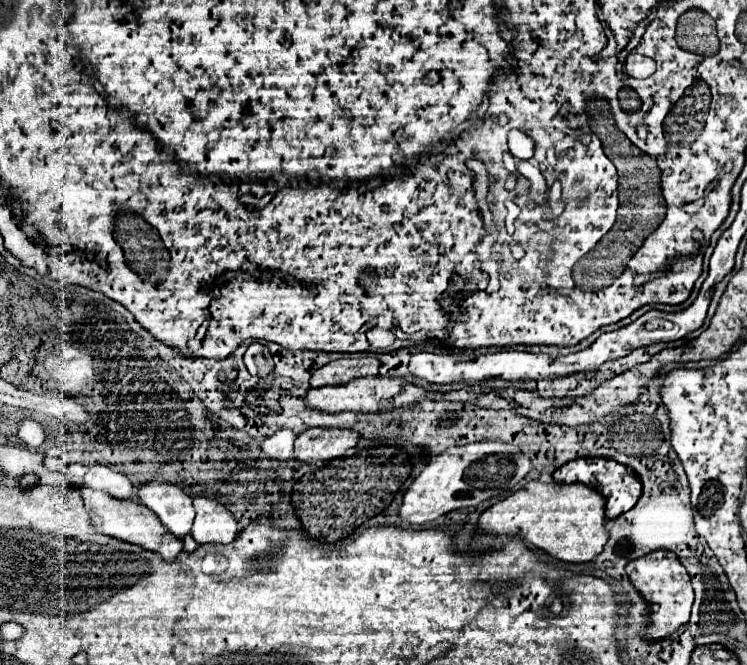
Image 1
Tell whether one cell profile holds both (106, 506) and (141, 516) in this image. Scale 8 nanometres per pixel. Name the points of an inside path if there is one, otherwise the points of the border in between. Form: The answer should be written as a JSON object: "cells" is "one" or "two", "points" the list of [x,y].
{"cells":"one","points":[[124,512]]}

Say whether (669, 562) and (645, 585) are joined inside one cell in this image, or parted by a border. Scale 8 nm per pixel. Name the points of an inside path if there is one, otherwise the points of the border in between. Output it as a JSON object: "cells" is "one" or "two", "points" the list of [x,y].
{"cells":"one","points":[[650,571]]}

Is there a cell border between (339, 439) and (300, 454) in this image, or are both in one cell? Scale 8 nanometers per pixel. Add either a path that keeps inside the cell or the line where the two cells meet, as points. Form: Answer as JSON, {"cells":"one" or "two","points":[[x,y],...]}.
{"cells":"one","points":[[321,452]]}

